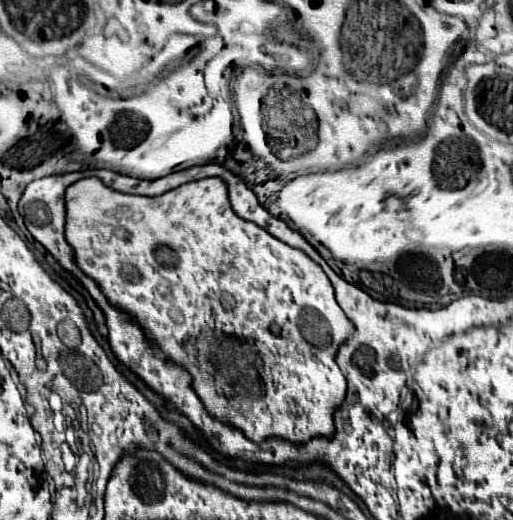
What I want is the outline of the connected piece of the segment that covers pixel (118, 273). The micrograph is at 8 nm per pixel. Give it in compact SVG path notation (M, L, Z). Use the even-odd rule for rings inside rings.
M89 177L67 187L65 207L65 239L73 247L79 269L107 293L113 307L125 311L141 325L151 343L175 365L191 373L193 389L213 419L243 431L253 443L263 443L269 437L281 437L295 445L303 445L313 437L333 439L333 417L347 395L347 379L335 357L339 347L355 333L355 325L339 307L329 277L307 253L235 215L227 185L221 178L203 178L159 197L141 197L119 193L105 187L99 179ZM231 298L235 306L223 306L227 303L225 299ZM205 325L212 331L213 353L221 363L227 361L227 381L215 381L215 387L203 371L187 361L187 353L181 347L183 341L199 335ZM223 341L229 341L231 347L222 347ZM243 381L261 381L263 387L259 383L247 383L243 393L235 393L233 397L223 395L239 389Z

